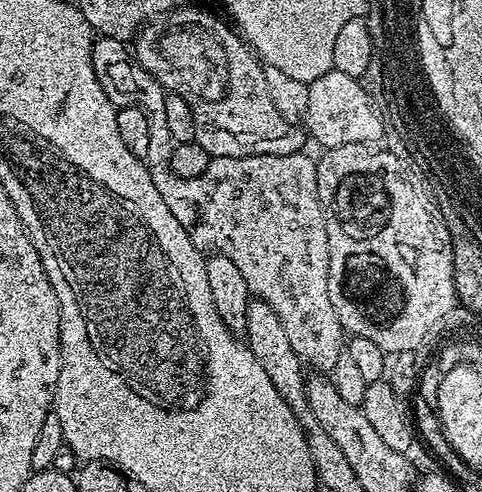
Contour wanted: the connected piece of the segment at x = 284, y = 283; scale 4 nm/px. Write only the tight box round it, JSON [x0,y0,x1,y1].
[93,35,343,373]

